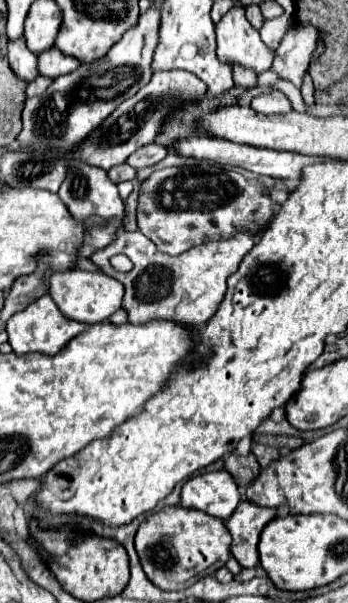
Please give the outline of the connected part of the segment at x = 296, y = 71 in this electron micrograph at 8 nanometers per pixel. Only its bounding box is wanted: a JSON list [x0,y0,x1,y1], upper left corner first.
[272,23,320,87]

